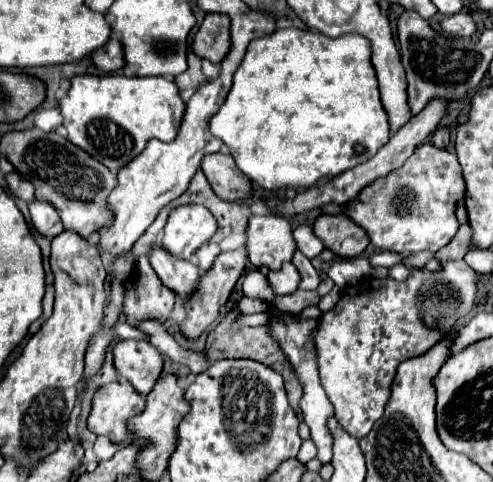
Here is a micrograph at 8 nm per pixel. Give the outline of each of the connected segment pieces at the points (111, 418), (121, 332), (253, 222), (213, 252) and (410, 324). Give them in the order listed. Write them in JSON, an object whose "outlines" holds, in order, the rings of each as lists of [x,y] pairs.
{"outlines":[[[[108,383],[98,389],[92,399],[92,413],[88,417],[88,429],[96,435],[110,437],[116,445],[128,445],[132,435],[128,433],[128,421],[142,413],[146,399],[140,397],[130,383]]],[[[123,320],[118,321],[118,323],[114,326],[114,333],[121,339],[148,341],[148,335],[146,333],[141,332],[136,329],[136,327],[130,327],[130,325]]],[[[252,215],[248,223],[248,255],[252,265],[280,269],[282,263],[292,261],[296,241],[290,223],[280,215]]],[[[206,243],[206,245],[202,245],[202,247],[196,251],[196,257],[198,257],[198,261],[200,261],[200,271],[202,271],[202,273],[206,273],[206,271],[212,267],[212,263],[214,263],[214,259],[216,259],[218,253],[220,253],[220,247],[218,247],[216,243]]],[[[462,259],[448,261],[436,273],[422,271],[406,281],[392,281],[390,277],[386,279],[370,277],[342,291],[342,297],[336,303],[336,307],[322,315],[314,335],[314,343],[318,349],[322,385],[336,409],[336,421],[340,421],[340,427],[346,433],[350,433],[356,439],[370,433],[372,425],[382,417],[384,405],[388,403],[390,387],[400,361],[426,353],[430,347],[436,345],[436,341],[440,341],[448,331],[452,331],[454,325],[462,327],[466,323],[464,317],[472,309],[474,297],[476,297],[476,273]]]]}

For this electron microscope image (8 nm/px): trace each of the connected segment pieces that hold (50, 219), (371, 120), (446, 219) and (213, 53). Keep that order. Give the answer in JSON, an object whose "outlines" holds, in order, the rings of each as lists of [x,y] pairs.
{"outlines":[[[[32,201],[30,203],[30,217],[32,217],[32,225],[34,229],[52,239],[56,235],[60,235],[60,231],[64,231],[62,227],[62,221],[56,213],[56,209],[50,205],[50,203],[44,203],[44,201]]],[[[288,27],[288,29],[276,29],[270,35],[254,39],[248,45],[248,51],[246,51],[246,55],[242,59],[242,65],[234,73],[234,83],[232,83],[232,89],[230,89],[224,105],[220,107],[220,111],[210,121],[210,131],[212,131],[214,137],[220,137],[228,145],[238,169],[242,173],[246,173],[254,183],[258,183],[264,189],[280,189],[280,187],[302,187],[302,189],[308,189],[322,177],[340,175],[346,169],[352,169],[352,167],[368,161],[370,157],[374,157],[378,153],[378,149],[384,147],[386,141],[390,139],[388,115],[386,115],[386,111],[382,107],[382,101],[380,101],[376,71],[372,69],[370,55],[372,55],[372,47],[360,35],[342,35],[342,37],[330,39],[330,37],[324,37],[322,33],[316,33],[316,31],[310,31],[310,29],[302,31],[302,29],[296,29],[296,27]]],[[[422,143],[400,169],[364,187],[360,195],[350,201],[346,215],[366,229],[374,247],[404,255],[418,251],[436,253],[448,245],[458,231],[454,207],[460,197],[464,197],[464,177],[456,153],[436,149],[432,143]]],[[[208,13],[192,41],[192,51],[200,59],[220,63],[230,51],[230,17],[222,13]]]]}

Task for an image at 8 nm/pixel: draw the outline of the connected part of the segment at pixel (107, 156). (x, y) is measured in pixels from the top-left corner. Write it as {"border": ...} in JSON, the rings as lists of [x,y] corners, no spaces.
{"border":[[[76,75],[72,77],[68,95],[58,103],[64,115],[68,141],[80,145],[112,173],[118,173],[138,153],[142,153],[150,139],[172,141],[180,129],[186,109],[186,103],[172,79],[124,75]]]}

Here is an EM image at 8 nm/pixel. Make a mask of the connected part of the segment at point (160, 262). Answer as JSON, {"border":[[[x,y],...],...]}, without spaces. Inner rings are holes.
{"border":[[[156,243],[150,251],[150,263],[160,277],[160,281],[172,289],[176,295],[182,297],[182,301],[188,301],[192,293],[196,293],[196,281],[200,281],[198,267],[190,261],[180,261],[166,253],[160,243]]]}

